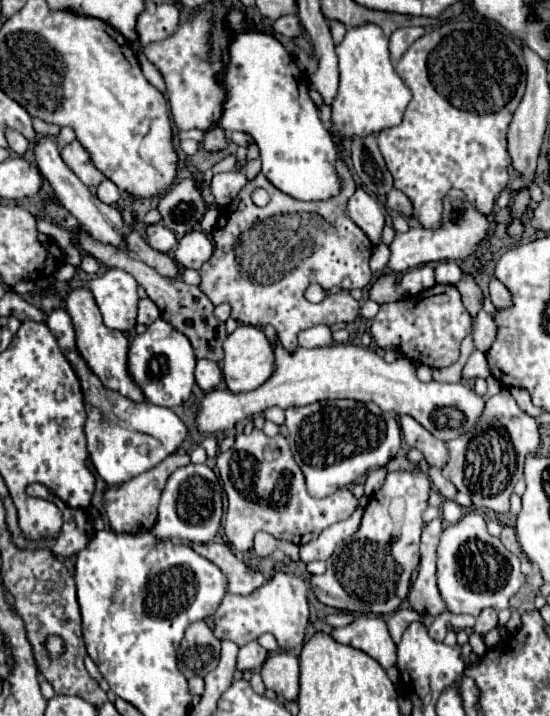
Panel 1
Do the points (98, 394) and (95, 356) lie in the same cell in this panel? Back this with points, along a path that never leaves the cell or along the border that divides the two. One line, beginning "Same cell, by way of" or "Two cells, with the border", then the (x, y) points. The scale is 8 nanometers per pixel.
Two cells, with the border (72, 325), (75, 329), (76, 343), (80, 355), (86, 360), (88, 367), (98, 376), (104, 387), (113, 389), (123, 396), (137, 401)

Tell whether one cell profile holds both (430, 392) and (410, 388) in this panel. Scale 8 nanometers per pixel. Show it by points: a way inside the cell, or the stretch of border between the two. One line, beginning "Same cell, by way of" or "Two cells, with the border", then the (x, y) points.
Same cell, by way of (420, 395)

